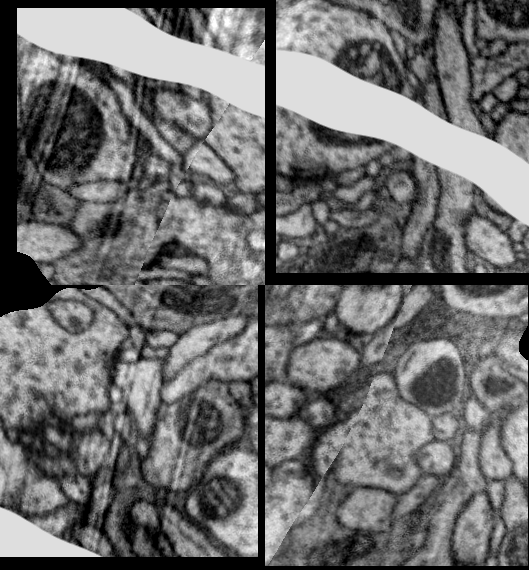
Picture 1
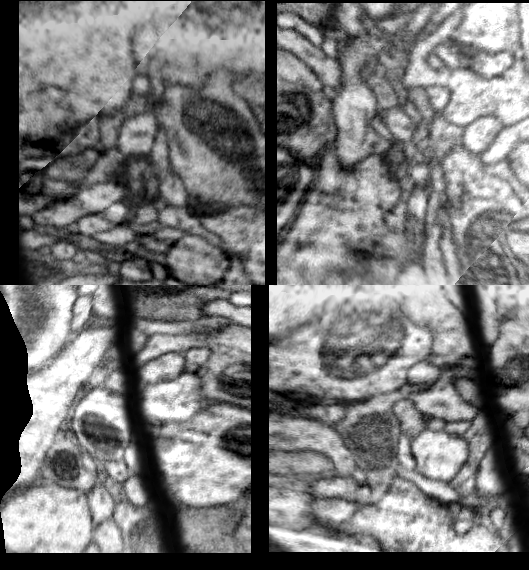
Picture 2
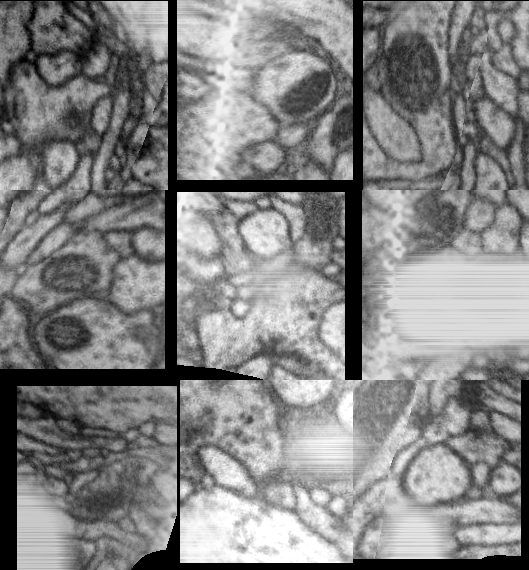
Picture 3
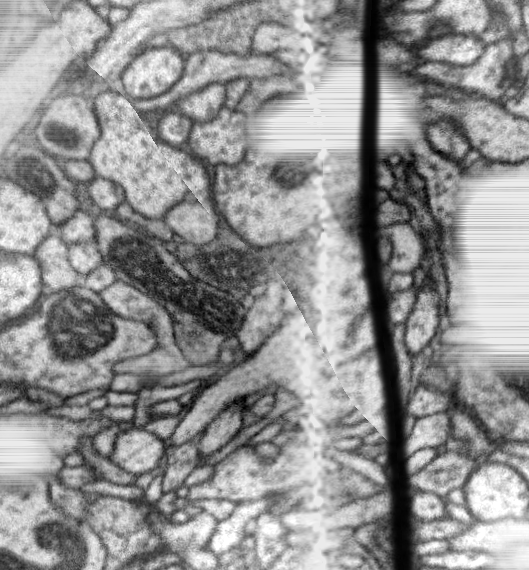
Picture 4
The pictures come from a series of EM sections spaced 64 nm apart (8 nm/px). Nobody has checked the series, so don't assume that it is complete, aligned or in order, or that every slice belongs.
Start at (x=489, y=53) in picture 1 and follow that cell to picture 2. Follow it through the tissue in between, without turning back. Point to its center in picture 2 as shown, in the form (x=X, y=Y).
(x=370, y=430)

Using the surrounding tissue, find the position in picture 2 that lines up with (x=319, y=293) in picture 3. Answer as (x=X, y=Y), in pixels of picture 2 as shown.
(x=388, y=517)

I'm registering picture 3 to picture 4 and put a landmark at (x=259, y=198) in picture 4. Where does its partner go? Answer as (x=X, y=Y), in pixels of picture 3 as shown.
(x=112, y=352)

